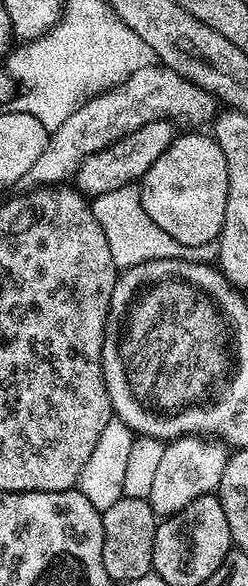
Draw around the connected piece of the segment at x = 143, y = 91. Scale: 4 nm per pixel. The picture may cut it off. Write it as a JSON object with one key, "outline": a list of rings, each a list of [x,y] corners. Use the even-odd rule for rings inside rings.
{"outline":[[[154,62],[143,70],[135,70],[131,78],[122,84],[86,100],[80,108],[53,132],[49,141],[39,154],[39,162],[28,165],[23,179],[29,186],[57,186],[74,175],[77,166],[91,154],[111,146],[119,138],[147,126],[147,122],[168,120],[174,125],[189,124],[190,129],[197,130],[208,125],[218,115],[219,101],[212,92],[193,84],[187,77],[180,76],[175,70]],[[210,119],[210,120],[209,120]],[[209,120],[209,121],[208,121]]]}

